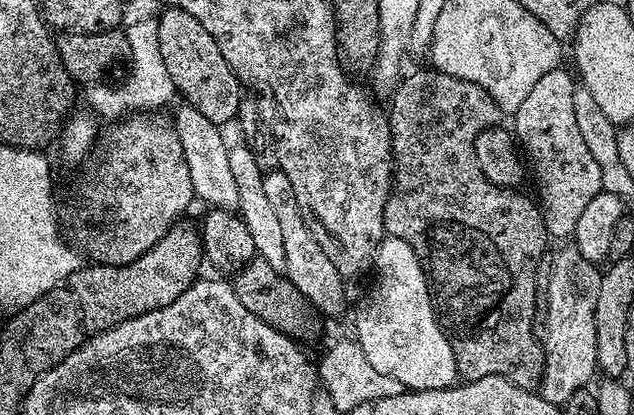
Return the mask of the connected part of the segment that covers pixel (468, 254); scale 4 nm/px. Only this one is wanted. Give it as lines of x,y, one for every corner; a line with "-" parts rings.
435,68
427,69
414,71
408,87
397,85
391,91
391,93
393,92
393,102
392,107
386,110
386,117
388,131
392,134
392,157
398,161
395,163
392,175
392,191
388,194
384,209
384,229
391,237
406,240
406,244
410,244
410,248
414,248
418,260
424,266
440,329
444,331
450,348
454,352
457,375
464,382
482,380
486,376
502,376
515,386
520,386
524,390
532,390
539,387
544,371
544,348
532,324
536,311
536,276
541,269
539,260
544,248
548,242
550,243
548,229
544,227
544,215
541,214
539,205
533,199
531,202
526,195
520,194
524,192
516,188
496,186
490,180
486,180
486,176
482,176
482,172
478,168
474,156
474,140
478,140
482,131
497,125
502,118
494,99
482,88
478,88
478,84
470,84
470,80
462,80
458,76
444,74

